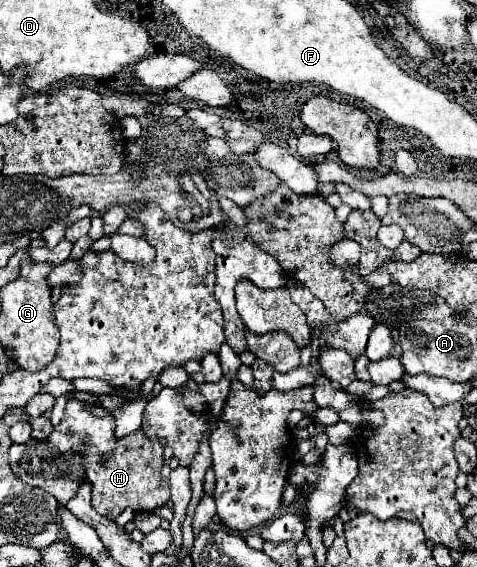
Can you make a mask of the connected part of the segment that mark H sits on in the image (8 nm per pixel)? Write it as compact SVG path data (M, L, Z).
M69 398L65 416L59 426L53 428L49 442L59 452L81 454L87 482L93 488L91 504L101 516L115 520L125 508L135 512L153 512L169 502L169 484L161 478L163 444L159 440L149 440L141 428L127 438L117 438L115 418L103 408Z

